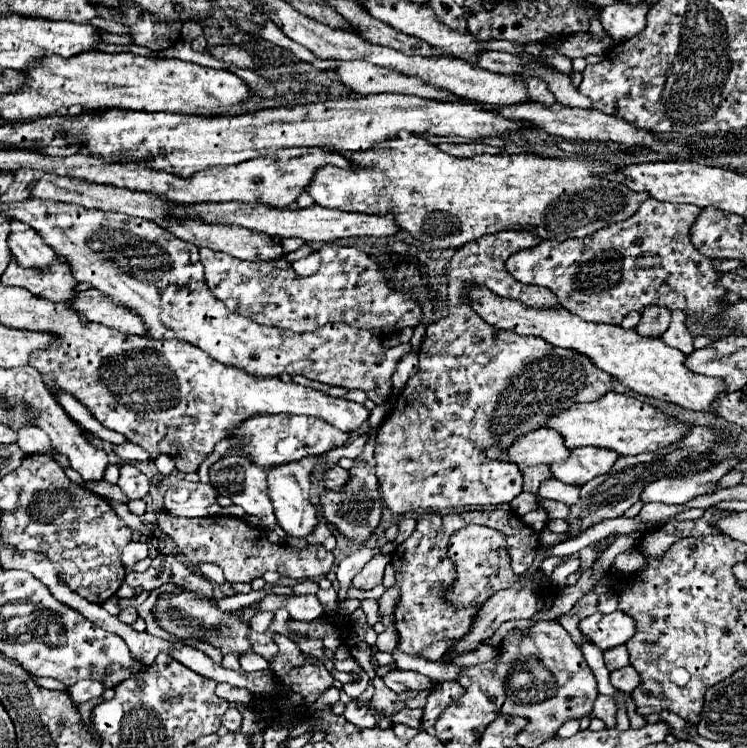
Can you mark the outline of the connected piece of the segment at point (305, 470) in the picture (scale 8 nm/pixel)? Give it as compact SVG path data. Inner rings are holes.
M360 435L352 443L336 447L336 449L330 449L330 451L322 453L322 455L306 455L300 461L282 463L282 465L276 465L276 467L268 469L268 489L266 489L266 493L268 493L268 497L270 497L272 505L274 505L274 513L276 513L278 525L288 535L306 537L318 525L318 509L310 501L310 473L314 471L314 467L322 465L322 463L330 465L330 461L336 465L340 457L358 457L362 453L362 449L364 449L366 439L368 439L368 435Z

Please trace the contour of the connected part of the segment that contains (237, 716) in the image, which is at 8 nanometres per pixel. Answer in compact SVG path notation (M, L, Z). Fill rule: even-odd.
M230 707L224 717L222 717L222 725L228 729L228 731L240 731L242 727L242 713L236 709L236 707Z

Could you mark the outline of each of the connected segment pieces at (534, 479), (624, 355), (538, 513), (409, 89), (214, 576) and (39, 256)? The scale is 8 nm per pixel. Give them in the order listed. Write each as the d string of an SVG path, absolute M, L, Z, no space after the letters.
M520 465L520 471L524 475L524 491L530 491L538 497L538 487L552 477L552 471L548 465L534 465L534 467L524 467Z
M470 287L466 295L472 303L472 309L488 321L490 325L506 331L514 331L520 335L534 335L546 339L554 347L570 347L578 353L594 359L602 371L630 387L640 395L654 397L658 401L676 403L680 407L714 413L714 403L720 395L726 395L726 383L720 377L706 377L692 373L684 361L686 355L678 349L668 347L662 337L644 337L636 333L636 329L624 329L620 325L602 325L602 323L586 323L578 319L574 313L558 307L558 309L534 309L526 307L514 299L502 299L486 287Z
M536 507L534 511L522 515L522 521L524 521L526 525L530 525L534 531L540 531L540 529L544 529L546 523L548 523L548 511L546 511L544 507Z
M336 61L334 71L338 73L340 81L358 95L404 93L404 95L418 95L436 101L446 101L450 97L448 91L430 87L418 81L416 77L406 77L390 69L380 69L378 65L366 61Z
M200 563L197 567L211 582L217 585L222 585L226 582L222 570L217 565L213 563Z
M12 221L8 247L10 253L16 257L18 265L28 269L44 271L58 259L54 249L44 243L40 233L22 221Z

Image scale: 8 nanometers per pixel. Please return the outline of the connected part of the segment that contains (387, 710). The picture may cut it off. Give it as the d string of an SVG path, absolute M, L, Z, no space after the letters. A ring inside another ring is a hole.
M376 677L374 695L368 701L368 707L380 713L380 721L378 721L380 729L392 729L394 727L392 715L396 715L402 709L424 709L428 695L430 695L428 689L416 693L394 693L384 685L380 677Z

